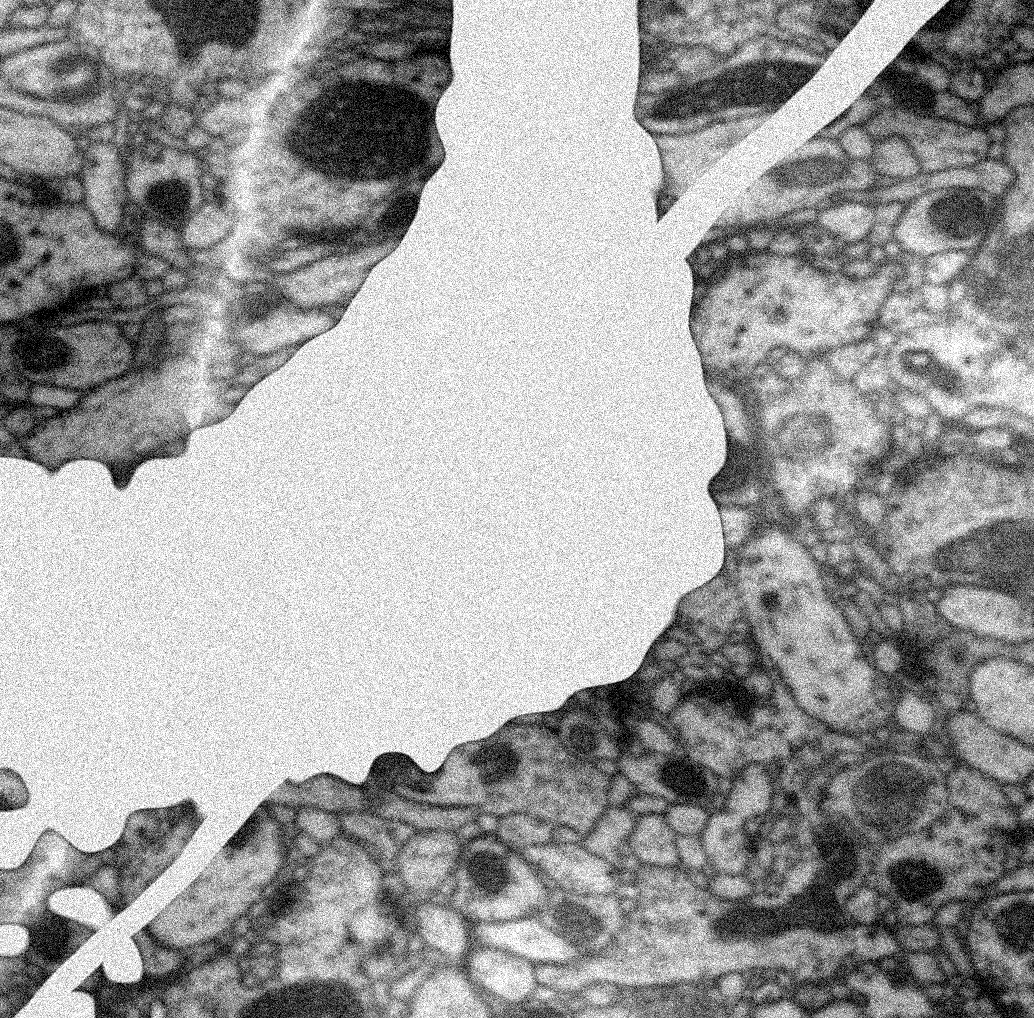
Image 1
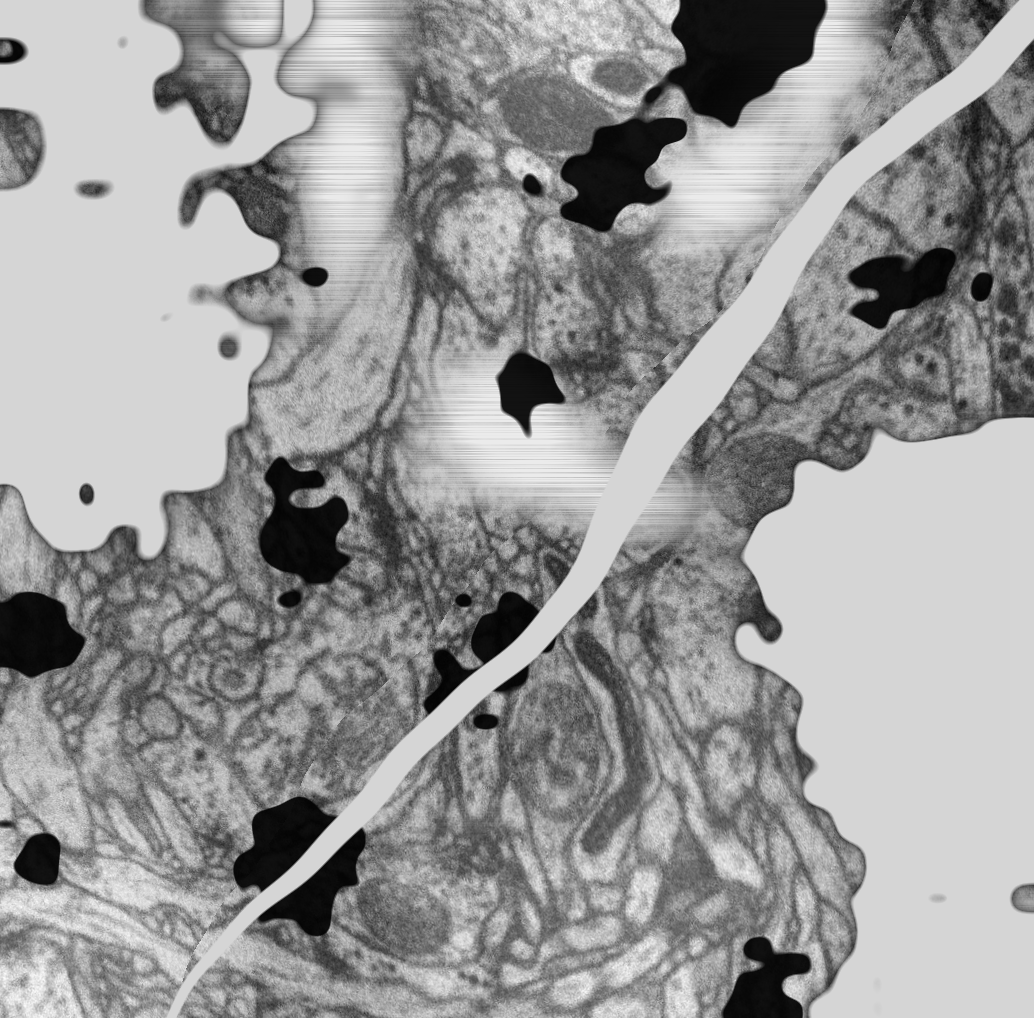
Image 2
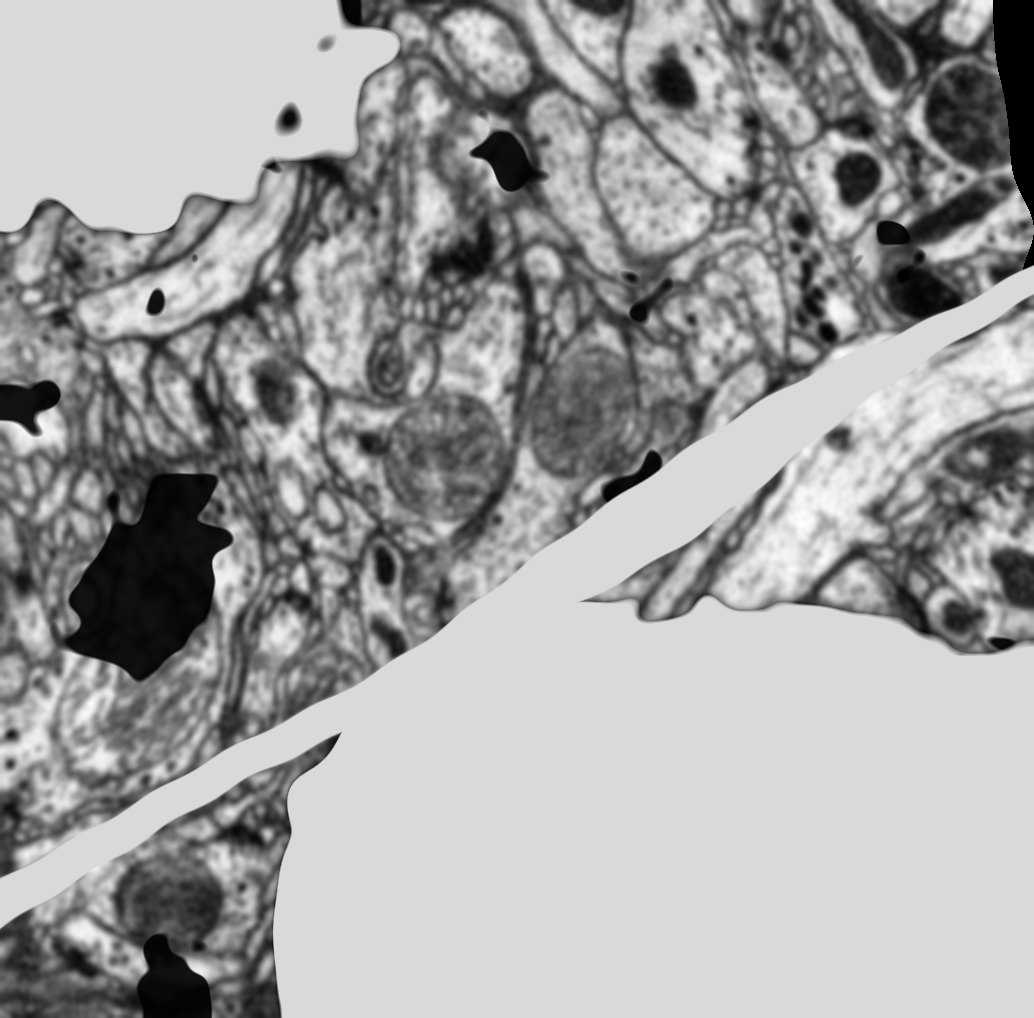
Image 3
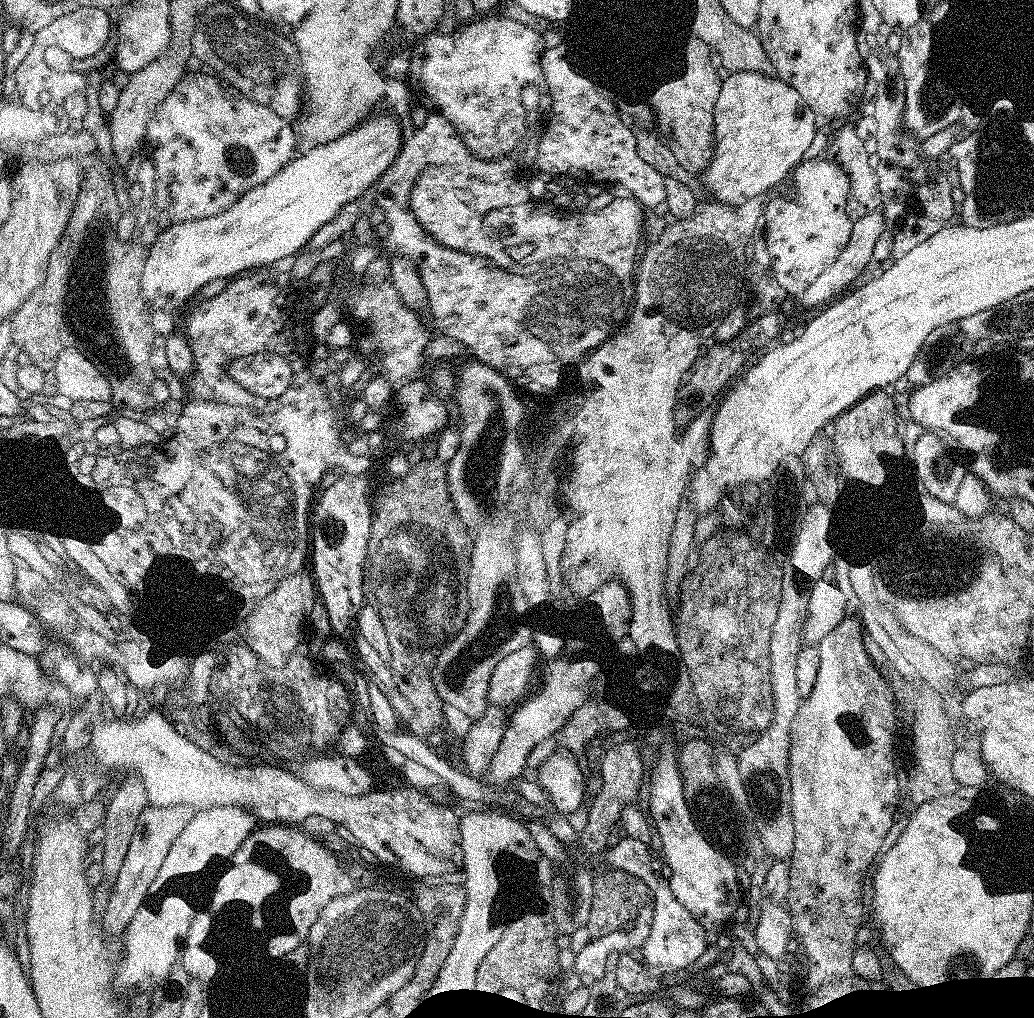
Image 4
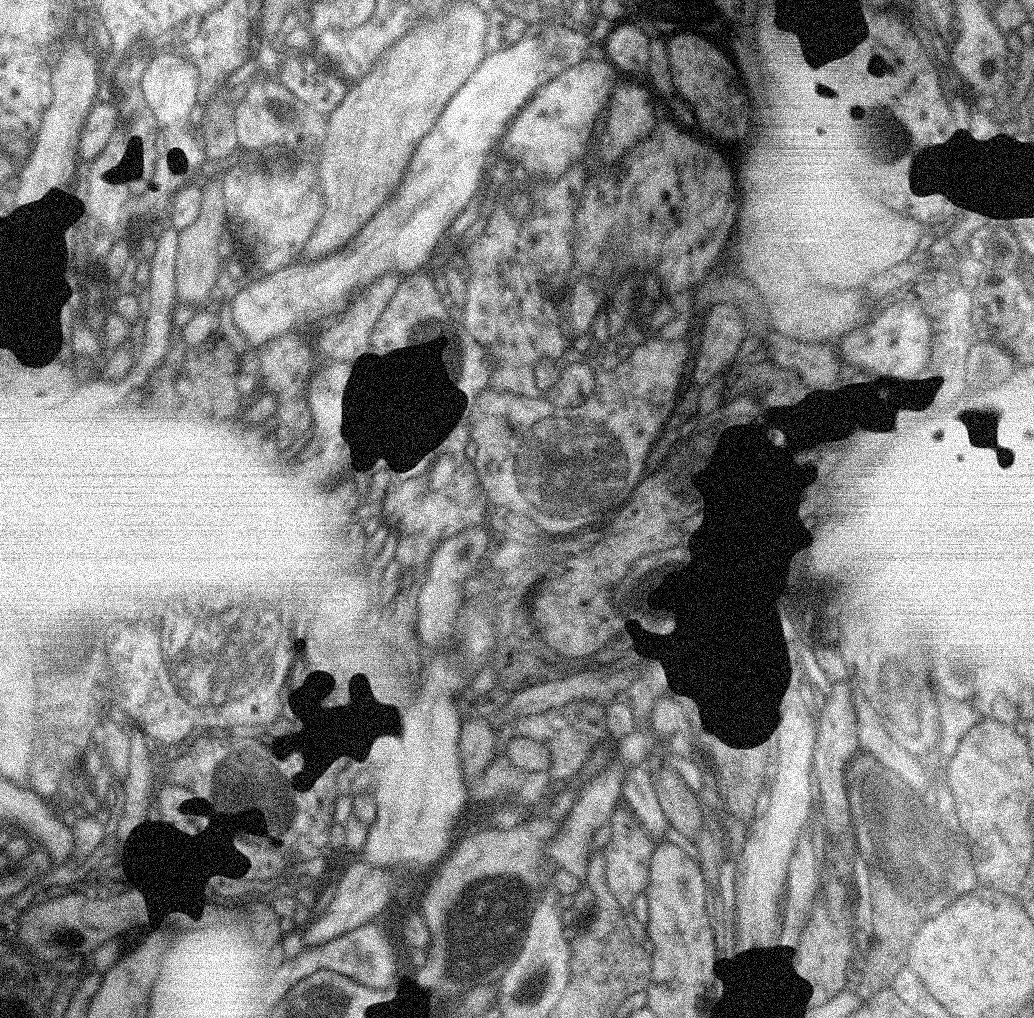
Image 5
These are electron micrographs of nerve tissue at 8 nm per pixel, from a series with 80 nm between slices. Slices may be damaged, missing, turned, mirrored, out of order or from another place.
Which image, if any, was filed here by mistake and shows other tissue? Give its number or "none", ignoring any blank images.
1

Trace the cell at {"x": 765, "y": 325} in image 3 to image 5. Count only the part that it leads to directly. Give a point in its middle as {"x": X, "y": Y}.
{"x": 936, "y": 289}

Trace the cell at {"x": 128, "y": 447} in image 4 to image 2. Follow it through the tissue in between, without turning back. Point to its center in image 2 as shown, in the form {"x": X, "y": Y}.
{"x": 240, "y": 616}

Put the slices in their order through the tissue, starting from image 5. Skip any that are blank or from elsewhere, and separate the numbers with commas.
5, 3, 2, 4

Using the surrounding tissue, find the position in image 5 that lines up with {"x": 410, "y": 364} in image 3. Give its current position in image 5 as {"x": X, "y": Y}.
{"x": 565, "y": 378}

